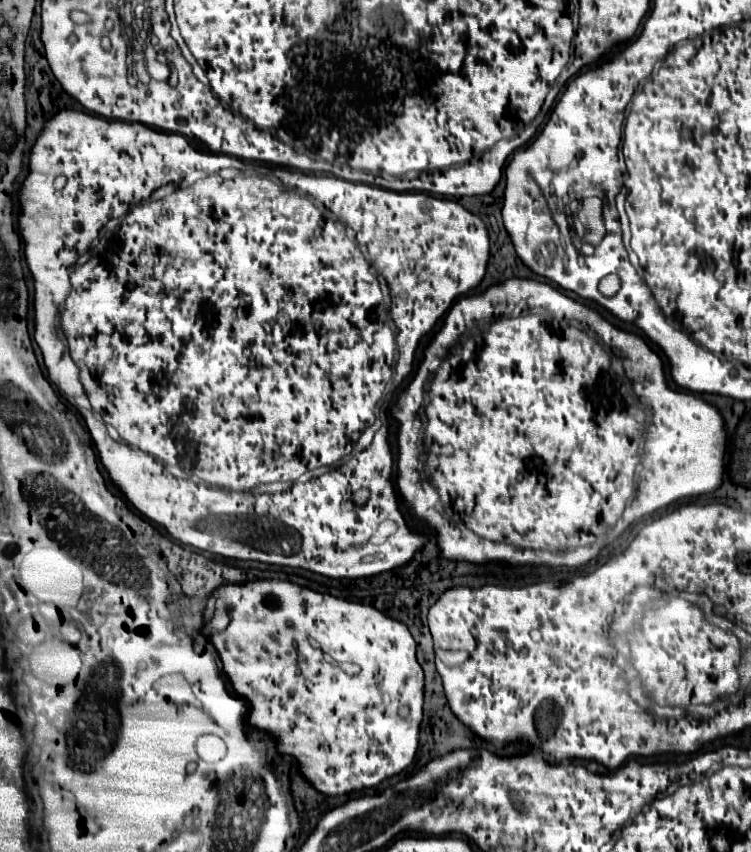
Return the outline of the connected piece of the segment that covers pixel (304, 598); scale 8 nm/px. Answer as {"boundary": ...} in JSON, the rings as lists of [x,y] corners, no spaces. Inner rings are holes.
{"boundary":[[[255,580],[255,582],[247,582],[243,586],[235,586],[235,584],[223,586],[207,600],[205,618],[213,618],[215,600],[219,596],[227,604],[227,614],[229,614],[231,622],[223,632],[215,632],[211,640],[213,640],[213,646],[217,648],[217,652],[223,660],[225,674],[229,676],[235,692],[251,702],[249,724],[259,728],[259,730],[273,734],[279,742],[279,746],[277,746],[279,752],[297,758],[297,762],[301,764],[303,776],[319,792],[323,792],[327,796],[339,796],[339,794],[347,794],[351,790],[371,788],[371,786],[377,786],[387,776],[399,774],[407,766],[411,766],[415,752],[417,752],[419,724],[421,724],[421,718],[423,718],[423,670],[421,670],[421,666],[417,664],[417,658],[415,658],[415,640],[413,640],[413,636],[411,636],[411,632],[407,630],[405,624],[381,614],[373,606],[347,602],[347,600],[341,600],[341,598],[335,598],[335,596],[329,596],[329,594],[319,594],[319,592],[309,590],[309,588],[301,588],[293,582],[285,582],[285,580]],[[351,664],[359,666],[359,674],[347,672],[347,666],[351,666]]]}

